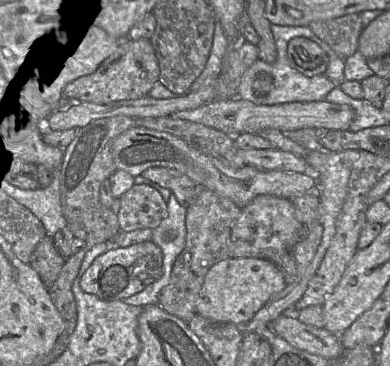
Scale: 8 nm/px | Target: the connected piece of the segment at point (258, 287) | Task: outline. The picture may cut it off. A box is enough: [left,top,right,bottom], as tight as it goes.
[196,257,286,326]

